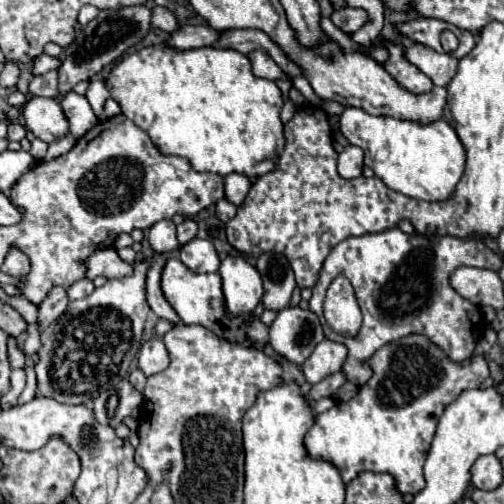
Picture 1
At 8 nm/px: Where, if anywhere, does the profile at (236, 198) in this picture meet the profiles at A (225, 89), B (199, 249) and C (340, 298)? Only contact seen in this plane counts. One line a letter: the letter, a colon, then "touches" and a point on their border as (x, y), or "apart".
A: touches (238, 174)
B: apart
C: apart

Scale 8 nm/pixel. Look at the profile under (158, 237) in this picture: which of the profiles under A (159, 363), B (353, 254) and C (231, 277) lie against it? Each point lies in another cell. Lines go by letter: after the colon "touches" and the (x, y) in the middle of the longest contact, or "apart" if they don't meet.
A: apart
B: apart
C: apart

